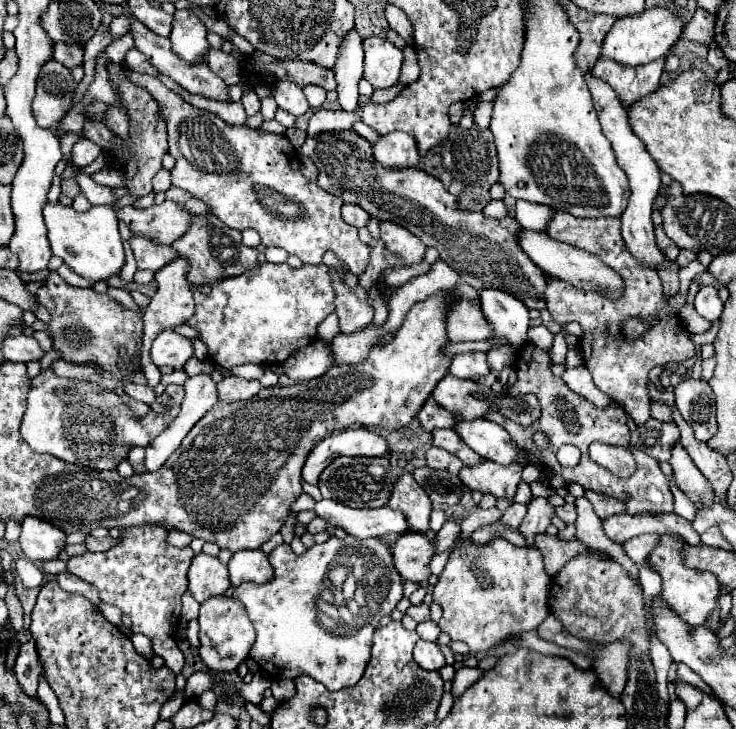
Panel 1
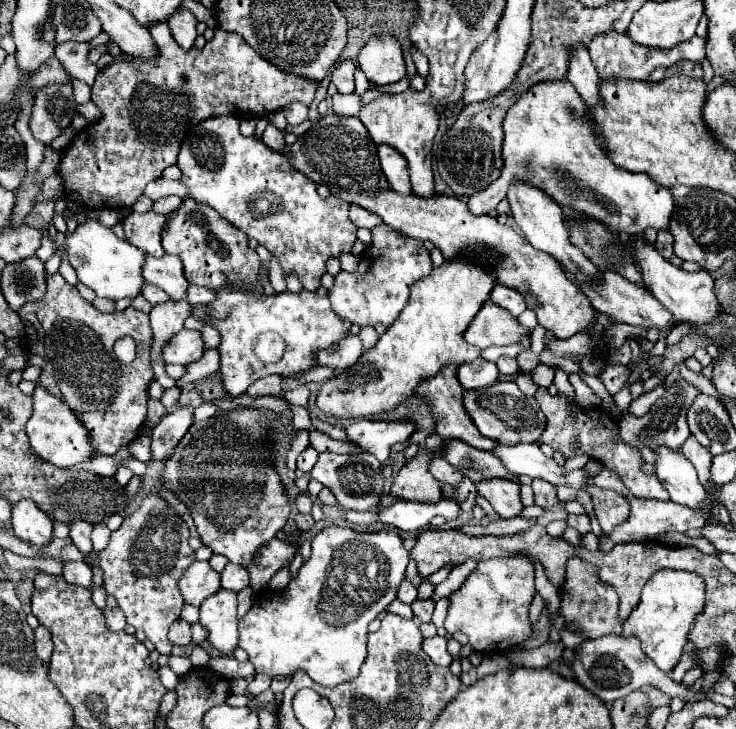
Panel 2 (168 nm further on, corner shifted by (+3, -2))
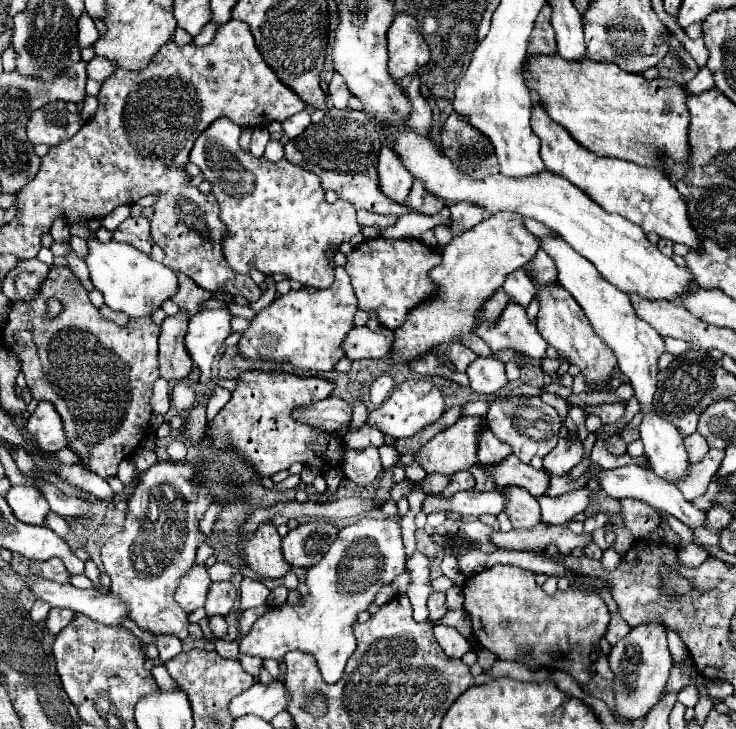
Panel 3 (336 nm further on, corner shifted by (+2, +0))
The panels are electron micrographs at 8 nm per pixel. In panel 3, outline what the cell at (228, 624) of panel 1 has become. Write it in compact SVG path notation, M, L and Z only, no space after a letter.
M230 581L210 583L208 597L206 597L206 613L208 613L208 617L214 617L214 615L226 617L232 611L236 597L238 597L238 593L236 593L236 589L232 587Z

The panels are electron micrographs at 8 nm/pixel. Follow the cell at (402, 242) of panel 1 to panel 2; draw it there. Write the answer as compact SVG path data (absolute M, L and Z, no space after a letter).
M381 223L373 231L371 247L361 255L355 273L341 271L329 289L329 301L333 311L351 325L393 325L403 307L409 301L409 289L415 281L431 273L431 257L423 241L397 233L393 227Z

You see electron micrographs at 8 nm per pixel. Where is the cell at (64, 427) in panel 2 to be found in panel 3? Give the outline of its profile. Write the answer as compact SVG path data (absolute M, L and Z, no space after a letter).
M40 401L36 411L28 417L26 423L28 433L36 439L38 447L42 451L58 451L62 447L66 447L66 439L64 439L64 427L62 427L62 419L56 413L54 405L50 401Z

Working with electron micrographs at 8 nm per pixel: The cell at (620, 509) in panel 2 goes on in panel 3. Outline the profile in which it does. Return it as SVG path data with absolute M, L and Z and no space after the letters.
M624 499L620 503L622 503L624 523L636 539L646 539L650 531L660 527L662 517L650 505L644 505L642 501L636 499Z

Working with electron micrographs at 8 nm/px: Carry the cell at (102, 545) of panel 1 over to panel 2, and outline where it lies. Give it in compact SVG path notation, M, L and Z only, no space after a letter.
M75 521L75 523L71 523L71 539L73 539L73 543L79 547L79 551L83 555L87 555L93 549L91 529L93 529L93 525L89 521Z

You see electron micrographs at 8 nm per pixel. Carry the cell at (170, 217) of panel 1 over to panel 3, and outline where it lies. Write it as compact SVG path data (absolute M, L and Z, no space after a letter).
M128 217L114 233L112 233L114 241L120 243L128 243L140 251L144 251L146 255L150 255L156 261L164 259L164 251L160 251L160 247L152 241L150 237L150 223L144 217Z

